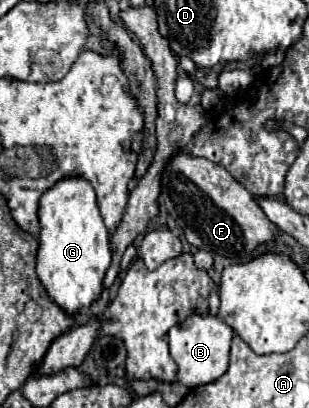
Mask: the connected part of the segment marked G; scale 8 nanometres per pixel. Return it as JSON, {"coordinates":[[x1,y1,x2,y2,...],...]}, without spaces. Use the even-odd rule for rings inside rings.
{"coordinates":[[65,177,47,189,39,201,39,225,37,275,49,299,67,313,89,307,99,299,101,281,111,265,109,231,101,219,91,183,81,177]]}

